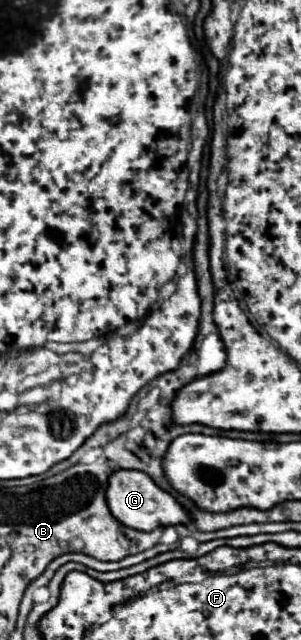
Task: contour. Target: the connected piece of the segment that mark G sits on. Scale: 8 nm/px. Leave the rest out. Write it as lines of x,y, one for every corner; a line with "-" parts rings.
119,469
109,477
107,483
107,491
105,491
105,499
109,505
111,515
125,527
137,529
137,531
153,531
157,527
163,525
177,525
189,523
187,513
183,511
183,507
163,489
159,489
151,477
143,471
135,471
135,469

